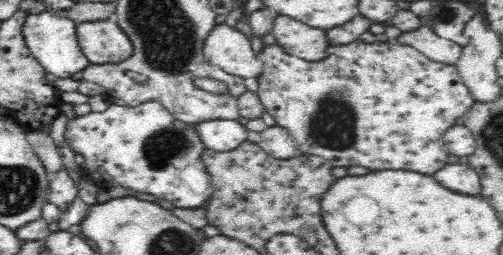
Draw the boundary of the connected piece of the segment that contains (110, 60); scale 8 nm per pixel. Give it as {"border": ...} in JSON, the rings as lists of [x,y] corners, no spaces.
{"border":[[[84,22],[77,26],[76,34],[91,64],[118,64],[132,57],[132,41],[116,22]]]}

